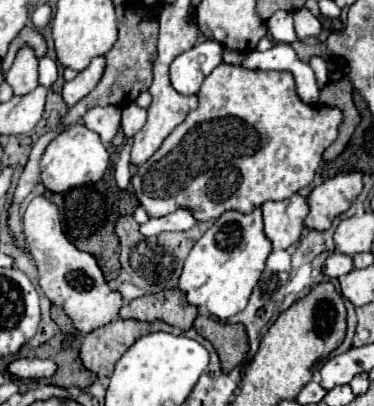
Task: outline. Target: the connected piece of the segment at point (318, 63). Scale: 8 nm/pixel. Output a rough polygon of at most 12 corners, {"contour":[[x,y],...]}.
{"contour":[[311,58],[317,86],[329,82],[327,62],[323,58]]}

